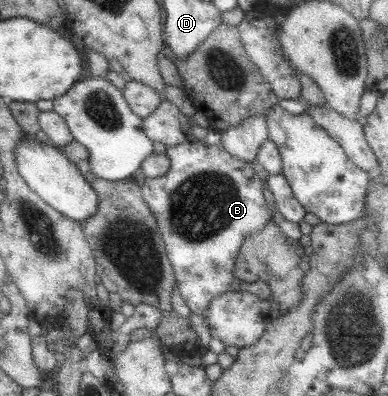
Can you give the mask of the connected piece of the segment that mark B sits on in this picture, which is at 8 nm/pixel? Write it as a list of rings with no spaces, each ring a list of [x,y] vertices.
[[[191,137],[175,146],[166,147],[164,153],[169,157],[170,164],[166,174],[145,179],[140,192],[156,218],[157,228],[167,248],[166,256],[174,272],[174,282],[177,282],[177,290],[189,311],[205,319],[211,298],[223,292],[247,291],[267,300],[270,296],[267,285],[261,281],[242,282],[233,275],[235,258],[244,239],[272,220],[271,211],[262,194],[266,186],[252,170],[252,164],[229,155],[219,145],[208,145]]]

